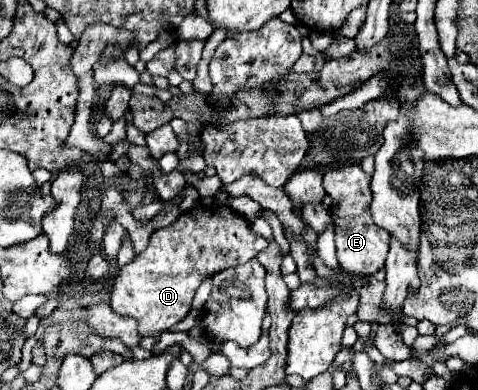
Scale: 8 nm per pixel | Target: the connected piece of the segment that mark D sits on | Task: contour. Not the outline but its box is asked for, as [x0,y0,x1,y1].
[110,204,268,336]

